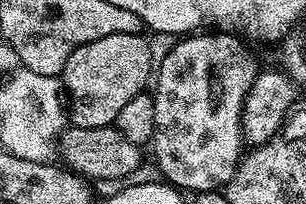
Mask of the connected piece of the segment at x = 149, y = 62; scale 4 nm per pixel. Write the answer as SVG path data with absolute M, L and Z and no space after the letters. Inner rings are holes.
M107 34L107 38L95 38L95 42L87 42L76 48L65 60L63 88L67 93L67 112L75 128L107 128L116 121L119 110L131 102L140 92L146 91L151 77L155 72L155 56L149 49L144 35Z

